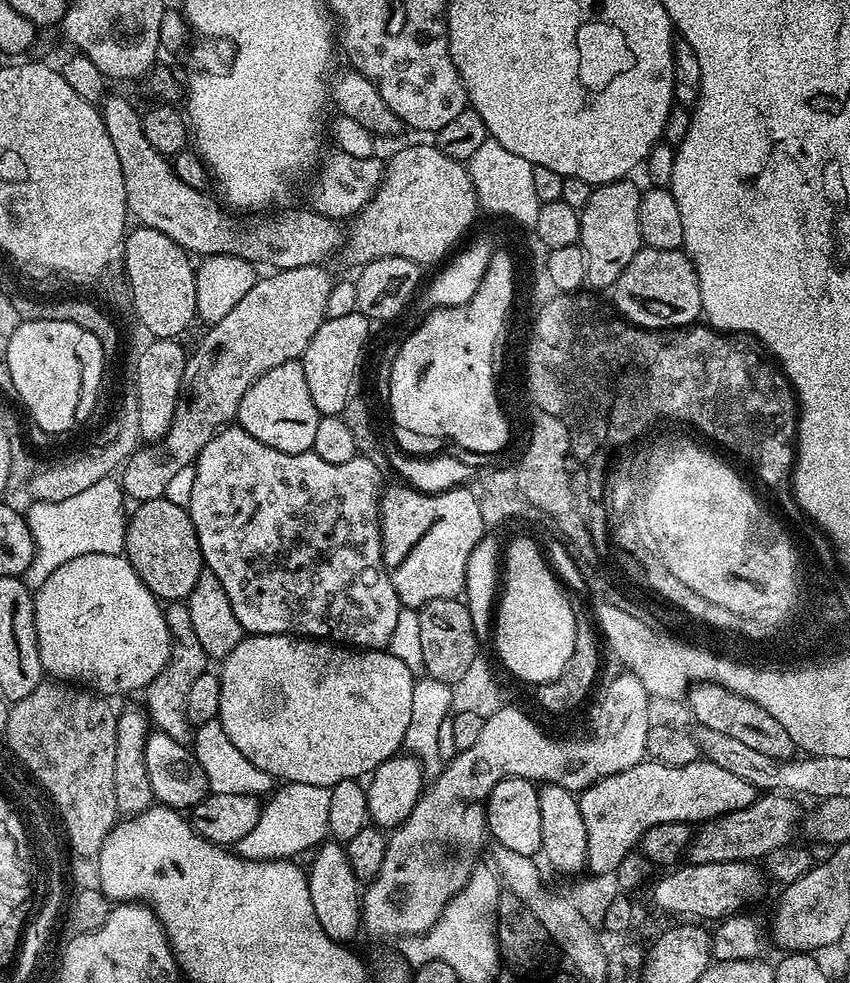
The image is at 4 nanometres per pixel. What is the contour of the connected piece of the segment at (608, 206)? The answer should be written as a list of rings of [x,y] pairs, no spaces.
[[[625,178],[593,187],[590,202],[586,202],[586,206],[579,209],[579,245],[586,254],[586,274],[591,287],[611,289],[618,282],[622,270],[630,266],[630,258],[634,258],[634,254],[641,250],[638,206],[642,188],[634,181],[635,179]]]

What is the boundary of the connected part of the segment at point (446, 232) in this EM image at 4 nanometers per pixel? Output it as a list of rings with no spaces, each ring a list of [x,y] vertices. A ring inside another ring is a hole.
[[[432,142],[399,148],[391,153],[392,161],[387,161],[384,177],[372,200],[366,202],[363,210],[351,217],[347,225],[349,228],[346,228],[346,243],[343,245],[342,253],[344,252],[345,258],[356,264],[355,266],[363,266],[372,260],[387,256],[410,258],[410,262],[421,266],[436,263],[439,265],[465,239],[463,236],[467,234],[468,227],[476,220],[478,203],[474,182],[461,161],[442,154],[442,150]]]

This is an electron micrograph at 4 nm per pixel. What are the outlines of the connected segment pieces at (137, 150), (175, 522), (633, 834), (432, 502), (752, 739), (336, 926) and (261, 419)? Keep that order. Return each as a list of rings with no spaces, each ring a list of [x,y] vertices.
[[[109,95],[103,101],[100,108],[100,117],[104,119],[106,134],[110,134],[110,142],[114,142],[114,150],[118,154],[118,163],[122,166],[122,182],[126,182],[126,202],[129,213],[136,216],[141,225],[153,227],[160,230],[167,237],[172,238],[178,246],[184,248],[189,254],[197,257],[207,258],[210,256],[223,256],[231,254],[240,256],[249,262],[265,260],[268,264],[273,264],[273,269],[297,268],[298,266],[310,266],[311,264],[323,265],[324,259],[332,251],[339,249],[342,244],[342,228],[337,221],[330,216],[321,216],[315,210],[308,212],[280,212],[277,216],[272,214],[252,214],[248,221],[232,220],[211,200],[201,189],[190,186],[177,174],[175,167],[170,163],[169,157],[158,154],[154,146],[150,146],[150,141],[146,138],[144,121],[141,113],[136,113],[136,108],[124,96]]]
[[[167,498],[142,500],[135,507],[133,512],[131,509],[126,520],[128,529],[124,539],[123,555],[127,556],[138,578],[142,578],[142,582],[156,595],[157,600],[161,602],[187,601],[189,594],[194,590],[194,582],[198,582],[198,574],[205,571],[204,555],[188,509],[170,502]]]
[[[698,758],[686,766],[666,766],[655,762],[641,762],[630,770],[610,774],[599,780],[597,784],[591,784],[578,796],[582,818],[586,822],[587,871],[598,875],[615,872],[618,862],[622,862],[622,858],[626,858],[628,853],[639,845],[646,830],[650,830],[654,826],[666,822],[696,826],[727,812],[742,810],[755,803],[757,797],[758,790],[753,784],[742,778],[737,778],[735,774],[730,774],[730,770],[722,770],[722,766],[703,758]]]
[[[397,482],[393,488],[385,487],[380,498],[380,539],[384,542],[384,558],[390,565],[394,590],[401,605],[417,610],[425,604],[442,598],[456,598],[464,591],[466,562],[474,546],[486,535],[486,527],[474,502],[471,487],[461,486],[442,492],[420,492],[414,487]]]
[[[696,682],[689,687],[686,701],[692,707],[692,716],[701,728],[718,730],[718,734],[730,734],[730,738],[738,738],[738,742],[751,746],[762,754],[770,754],[770,758],[791,760],[797,755],[796,743],[786,734],[786,726],[778,722],[772,714],[766,714],[762,706],[726,690],[721,684],[711,682]]]
[[[325,842],[315,849],[312,858],[312,868],[309,867],[307,873],[314,914],[318,914],[322,930],[326,930],[332,940],[352,942],[348,940],[354,939],[356,931],[359,933],[362,928],[362,888],[354,870],[350,870],[347,847],[343,843]]]
[[[300,360],[282,362],[282,366],[266,370],[266,374],[262,374],[262,378],[255,380],[250,390],[246,390],[236,411],[239,427],[258,438],[258,442],[266,442],[266,446],[274,446],[274,450],[282,450],[286,454],[311,449],[320,417],[314,398],[310,396],[310,386]]]

